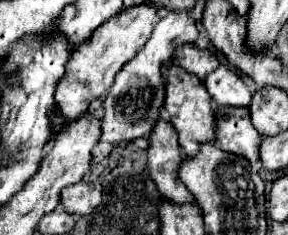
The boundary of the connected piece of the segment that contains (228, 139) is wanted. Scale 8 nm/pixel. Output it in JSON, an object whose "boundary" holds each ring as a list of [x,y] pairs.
{"boundary":[[[225,106],[225,116],[215,114],[215,146],[233,154],[241,154],[249,158],[249,162],[259,160],[259,144],[261,134],[249,122],[247,108]]]}

